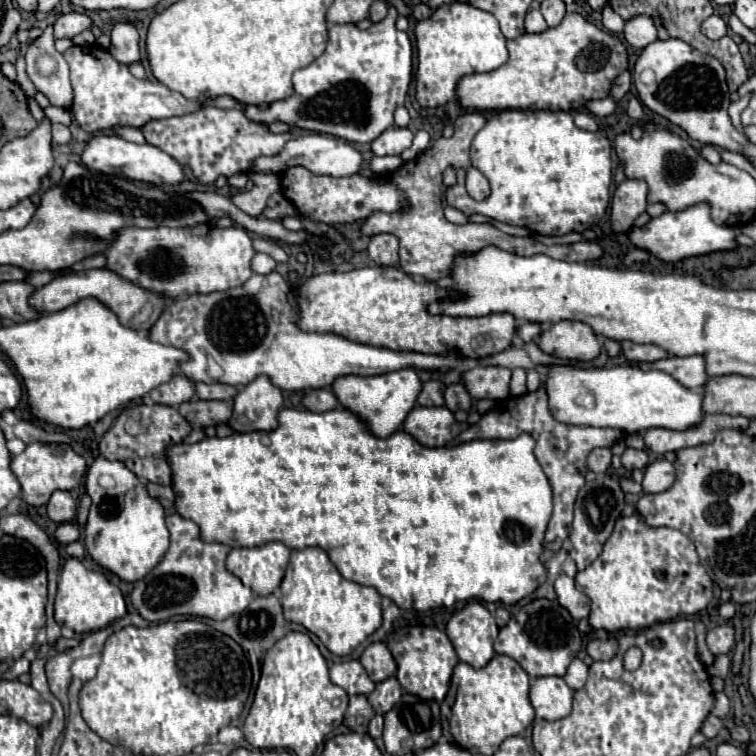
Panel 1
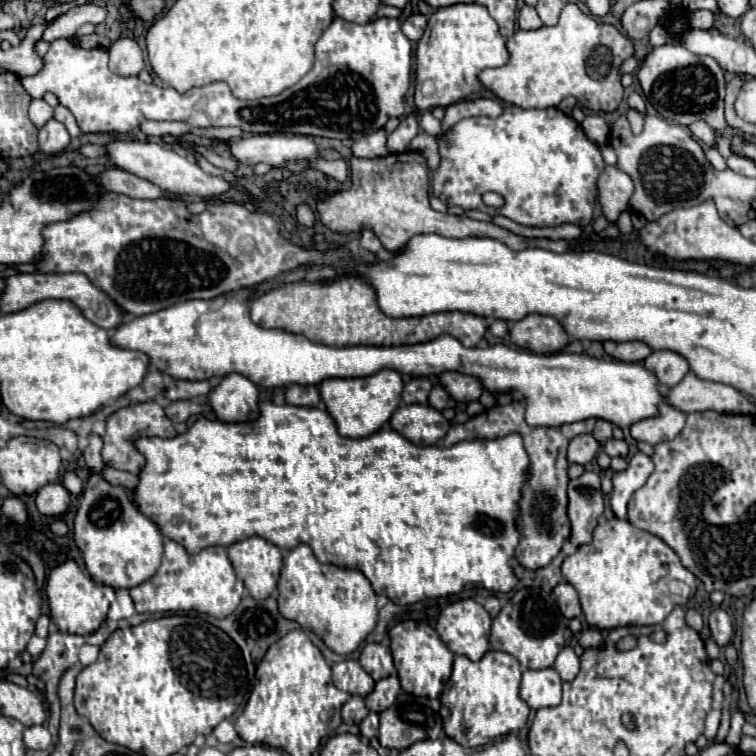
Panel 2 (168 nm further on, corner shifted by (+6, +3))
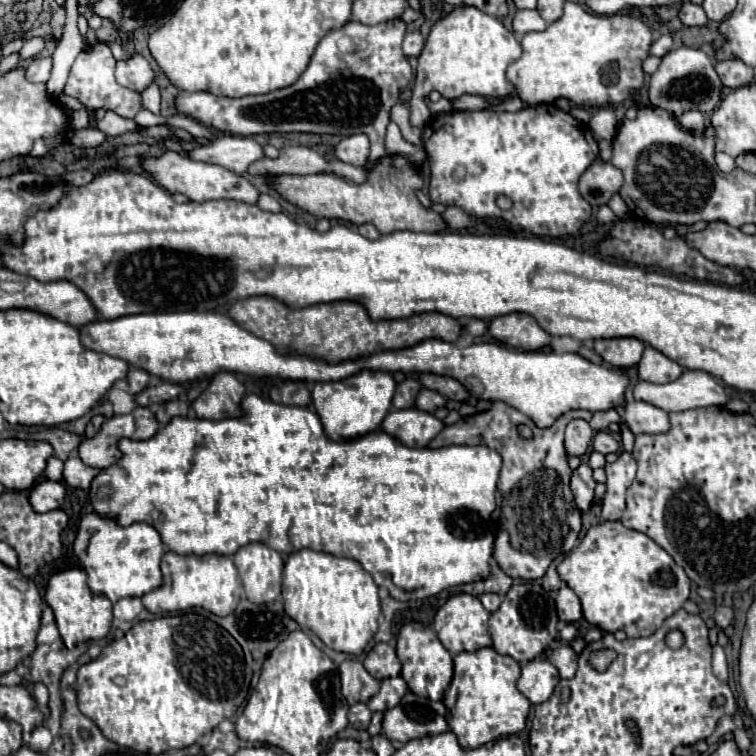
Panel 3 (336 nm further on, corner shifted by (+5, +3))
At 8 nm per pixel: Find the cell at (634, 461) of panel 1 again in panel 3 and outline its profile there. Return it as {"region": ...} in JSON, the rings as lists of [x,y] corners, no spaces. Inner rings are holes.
{"region":[[[598,432],[598,434],[594,436],[592,446],[594,446],[594,450],[596,450],[596,452],[608,454],[608,452],[618,452],[620,442],[618,442],[610,432]]]}

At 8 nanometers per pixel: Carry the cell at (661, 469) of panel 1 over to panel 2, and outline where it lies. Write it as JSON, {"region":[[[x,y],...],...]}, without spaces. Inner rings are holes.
{"region":[[[635,452],[629,460],[629,466],[623,472],[613,474],[613,478],[611,478],[613,490],[611,490],[609,504],[611,504],[615,518],[623,520],[627,516],[627,502],[631,500],[633,492],[645,484],[645,480],[649,478],[651,472],[653,472],[651,458],[643,452]]]}

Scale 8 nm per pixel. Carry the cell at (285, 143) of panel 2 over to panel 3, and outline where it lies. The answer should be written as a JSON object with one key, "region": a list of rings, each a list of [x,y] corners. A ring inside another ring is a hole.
{"region":[[[222,136],[208,146],[200,146],[190,152],[192,160],[214,162],[218,166],[226,166],[236,174],[244,174],[246,168],[264,158],[262,146],[248,136]]]}

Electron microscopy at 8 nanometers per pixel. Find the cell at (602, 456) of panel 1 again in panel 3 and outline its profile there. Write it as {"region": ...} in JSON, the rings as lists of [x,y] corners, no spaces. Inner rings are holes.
{"region":[[[574,420],[566,428],[566,454],[568,456],[582,456],[588,452],[592,444],[592,428],[584,420]]]}

